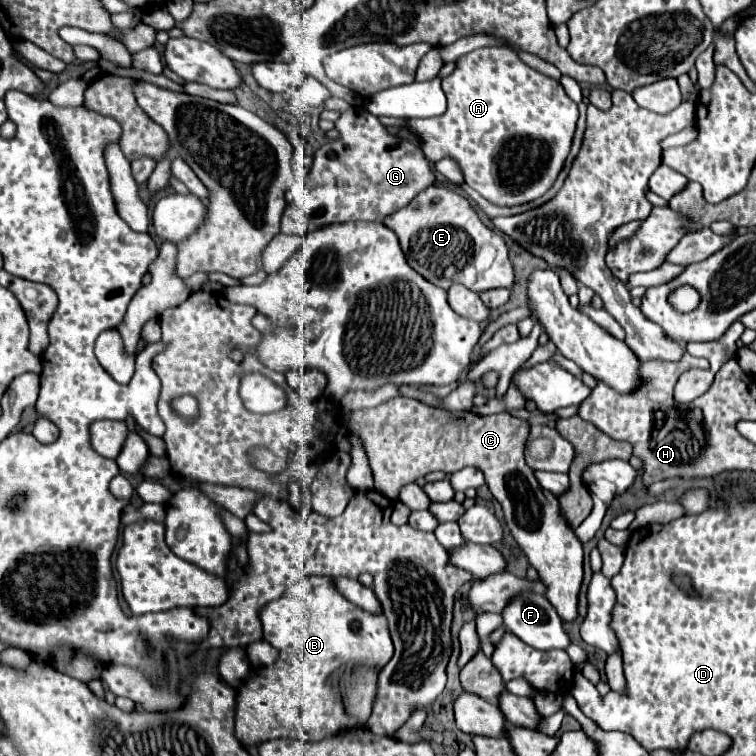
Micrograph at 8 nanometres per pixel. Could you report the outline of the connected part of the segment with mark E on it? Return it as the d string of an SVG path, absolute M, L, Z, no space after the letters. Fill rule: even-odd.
M427 187L407 207L387 215L383 225L395 231L407 263L441 289L451 287L451 283L461 283L481 293L513 285L513 265L507 255L507 245L479 221L469 201L451 189Z

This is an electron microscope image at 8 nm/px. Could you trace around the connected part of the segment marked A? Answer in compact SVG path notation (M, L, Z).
M483 47L463 55L455 71L443 79L447 111L439 117L409 119L407 125L421 139L425 157L435 163L443 157L453 159L469 187L479 191L487 201L513 207L541 197L557 179L571 147L577 123L577 103L569 99L559 81L535 73L509 47Z

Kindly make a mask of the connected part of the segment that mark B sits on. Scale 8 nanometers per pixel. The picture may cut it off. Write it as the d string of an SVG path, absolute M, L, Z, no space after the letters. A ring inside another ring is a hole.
M305 577L289 587L283 597L267 603L259 611L263 623L263 641L279 651L279 659L271 669L257 669L257 675L249 675L237 691L237 715L235 737L243 745L259 745L263 741L281 737L281 725L293 727L307 735L309 741L321 741L337 735L337 731L353 729L361 725L355 717L347 715L341 689L331 683L331 675L341 667L373 667L381 671L393 657L393 641L383 615L371 615L369 611L347 601L333 585L331 577Z

